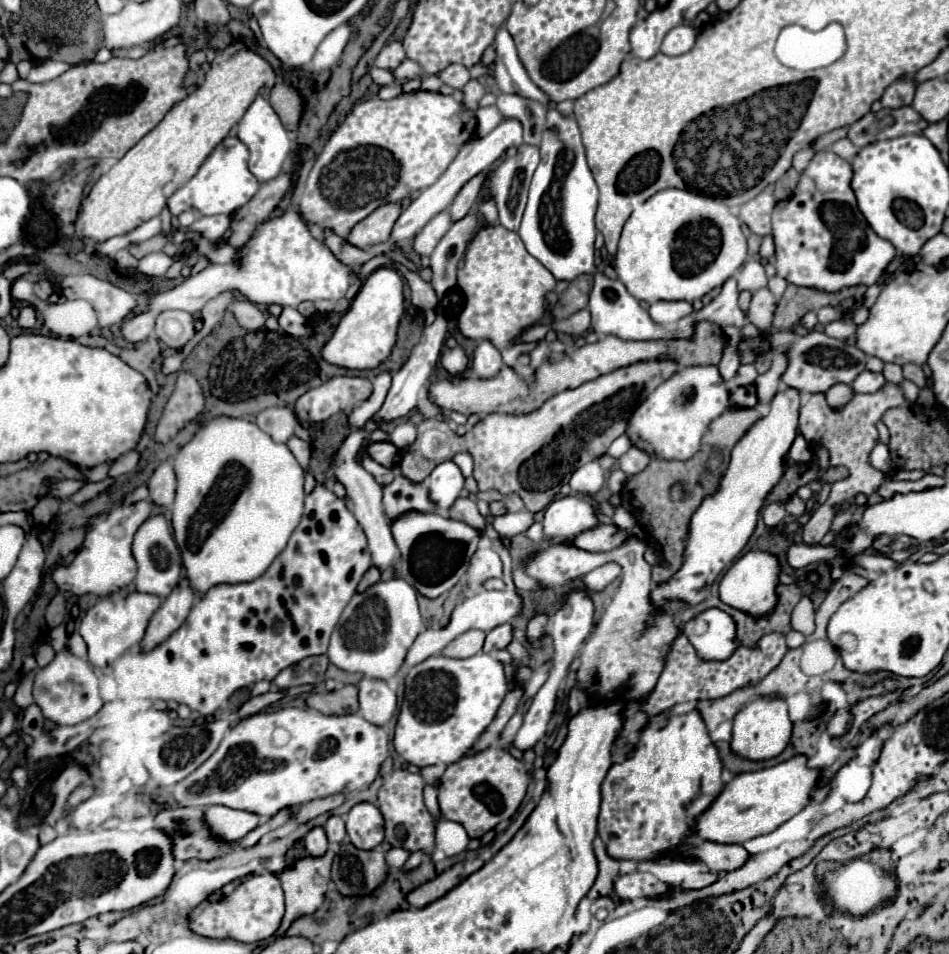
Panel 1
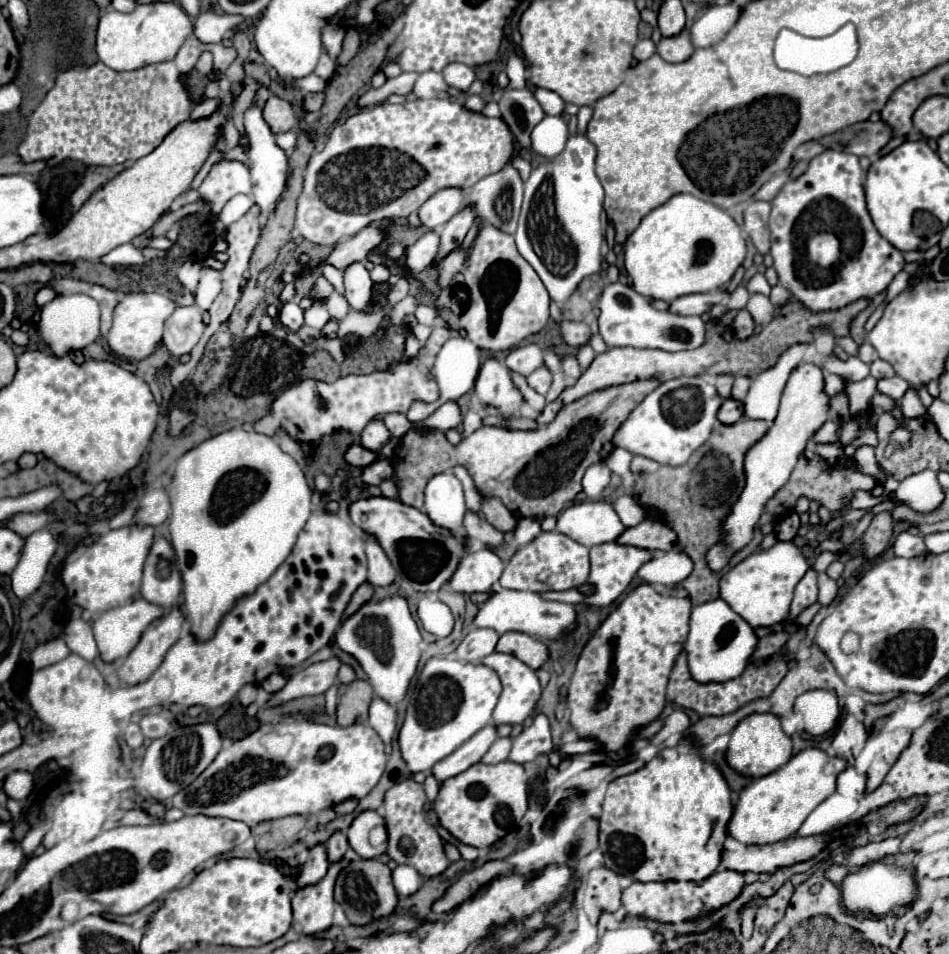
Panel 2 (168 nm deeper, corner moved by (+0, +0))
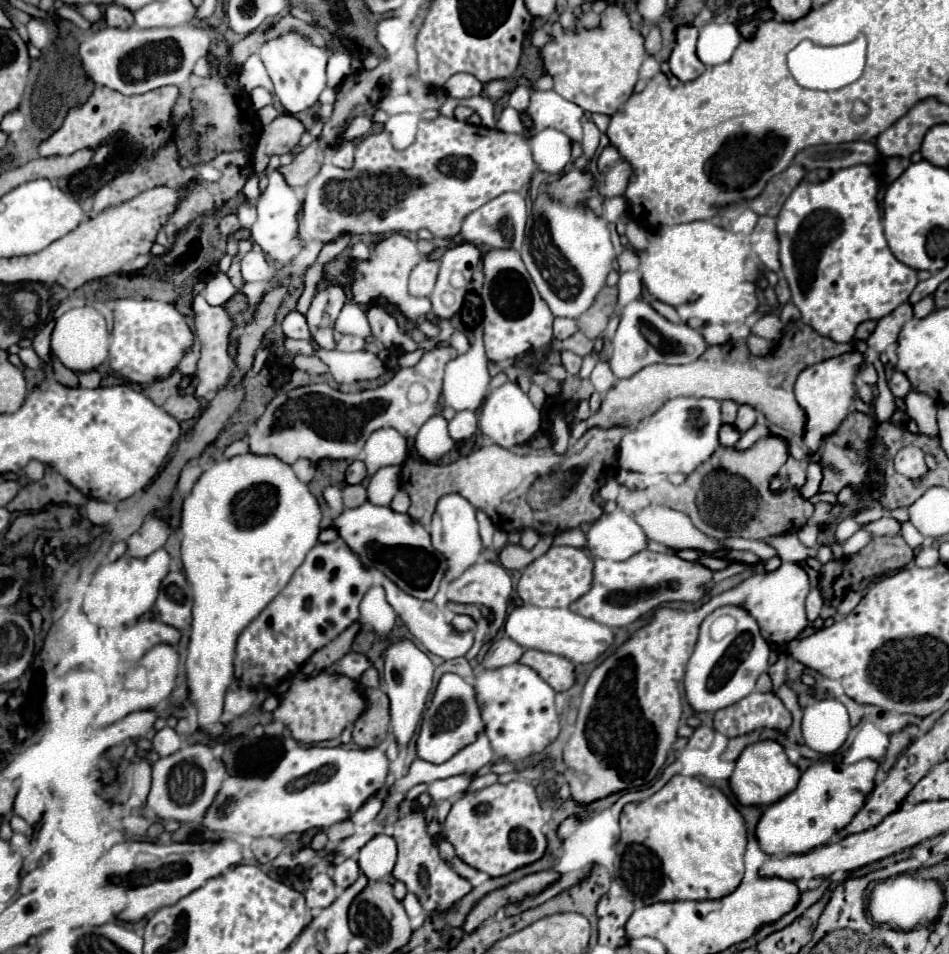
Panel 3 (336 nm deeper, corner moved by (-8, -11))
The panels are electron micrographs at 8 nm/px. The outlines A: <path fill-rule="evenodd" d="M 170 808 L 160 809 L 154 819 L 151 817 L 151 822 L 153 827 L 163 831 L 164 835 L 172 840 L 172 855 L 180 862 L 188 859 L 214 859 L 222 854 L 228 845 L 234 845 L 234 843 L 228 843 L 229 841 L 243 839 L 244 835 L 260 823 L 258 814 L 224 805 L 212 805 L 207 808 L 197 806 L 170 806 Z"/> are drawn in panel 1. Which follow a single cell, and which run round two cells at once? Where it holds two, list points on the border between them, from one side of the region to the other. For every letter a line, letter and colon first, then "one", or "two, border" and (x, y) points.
A: two, border (205, 808), (204, 818), (209, 829), (217, 836), (228, 841)

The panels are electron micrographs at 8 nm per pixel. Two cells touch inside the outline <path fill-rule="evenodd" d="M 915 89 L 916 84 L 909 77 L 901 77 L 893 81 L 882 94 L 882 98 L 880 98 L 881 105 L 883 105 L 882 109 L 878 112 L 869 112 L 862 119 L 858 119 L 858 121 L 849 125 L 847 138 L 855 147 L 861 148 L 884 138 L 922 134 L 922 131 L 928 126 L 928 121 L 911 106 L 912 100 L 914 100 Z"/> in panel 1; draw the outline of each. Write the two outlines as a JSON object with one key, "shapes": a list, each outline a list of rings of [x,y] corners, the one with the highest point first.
{"shapes":[[[[909,77],[898,78],[882,94],[882,98],[880,98],[881,105],[889,109],[911,105],[912,100],[914,100],[915,89],[916,84]]],[[[911,105],[897,109],[882,106],[878,112],[869,112],[849,125],[847,138],[857,148],[868,146],[884,138],[922,134],[928,121]]]]}

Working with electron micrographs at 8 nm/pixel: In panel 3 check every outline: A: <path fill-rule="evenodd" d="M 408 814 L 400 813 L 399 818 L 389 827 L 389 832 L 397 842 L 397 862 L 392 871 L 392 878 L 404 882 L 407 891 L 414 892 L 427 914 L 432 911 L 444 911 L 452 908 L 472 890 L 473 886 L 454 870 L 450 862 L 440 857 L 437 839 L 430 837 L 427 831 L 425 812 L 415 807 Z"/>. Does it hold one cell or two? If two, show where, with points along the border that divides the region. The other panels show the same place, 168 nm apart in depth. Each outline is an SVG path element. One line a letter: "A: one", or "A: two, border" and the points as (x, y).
A: one

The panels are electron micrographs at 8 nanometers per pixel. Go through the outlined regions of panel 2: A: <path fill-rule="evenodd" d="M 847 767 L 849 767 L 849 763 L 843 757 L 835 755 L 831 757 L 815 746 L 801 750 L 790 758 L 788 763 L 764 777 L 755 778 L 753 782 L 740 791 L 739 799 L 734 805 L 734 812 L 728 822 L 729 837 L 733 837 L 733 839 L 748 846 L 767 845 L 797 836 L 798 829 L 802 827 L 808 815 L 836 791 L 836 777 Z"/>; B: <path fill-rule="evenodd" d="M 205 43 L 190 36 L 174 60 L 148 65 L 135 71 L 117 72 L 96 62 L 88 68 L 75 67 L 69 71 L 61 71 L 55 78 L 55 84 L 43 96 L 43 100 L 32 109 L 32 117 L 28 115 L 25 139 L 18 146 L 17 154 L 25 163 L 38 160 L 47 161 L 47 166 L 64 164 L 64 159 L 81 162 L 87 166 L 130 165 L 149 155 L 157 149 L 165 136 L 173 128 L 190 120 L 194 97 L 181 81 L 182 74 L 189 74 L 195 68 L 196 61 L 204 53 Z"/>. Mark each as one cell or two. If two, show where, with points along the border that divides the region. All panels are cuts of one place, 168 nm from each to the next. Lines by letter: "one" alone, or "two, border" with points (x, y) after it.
A: one
B: one

